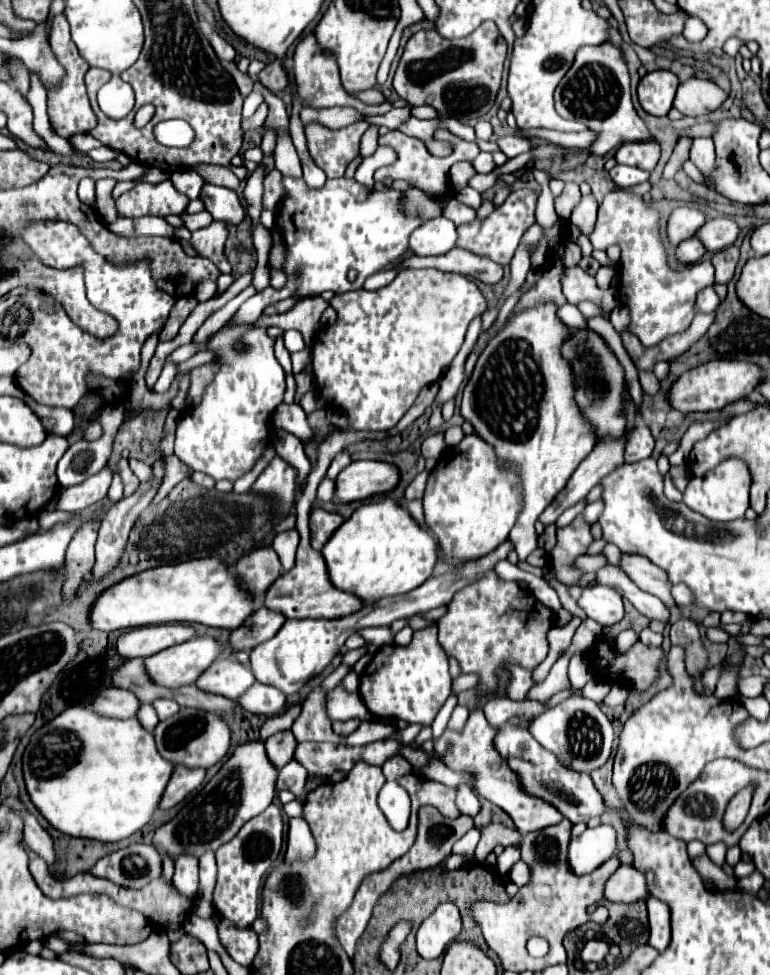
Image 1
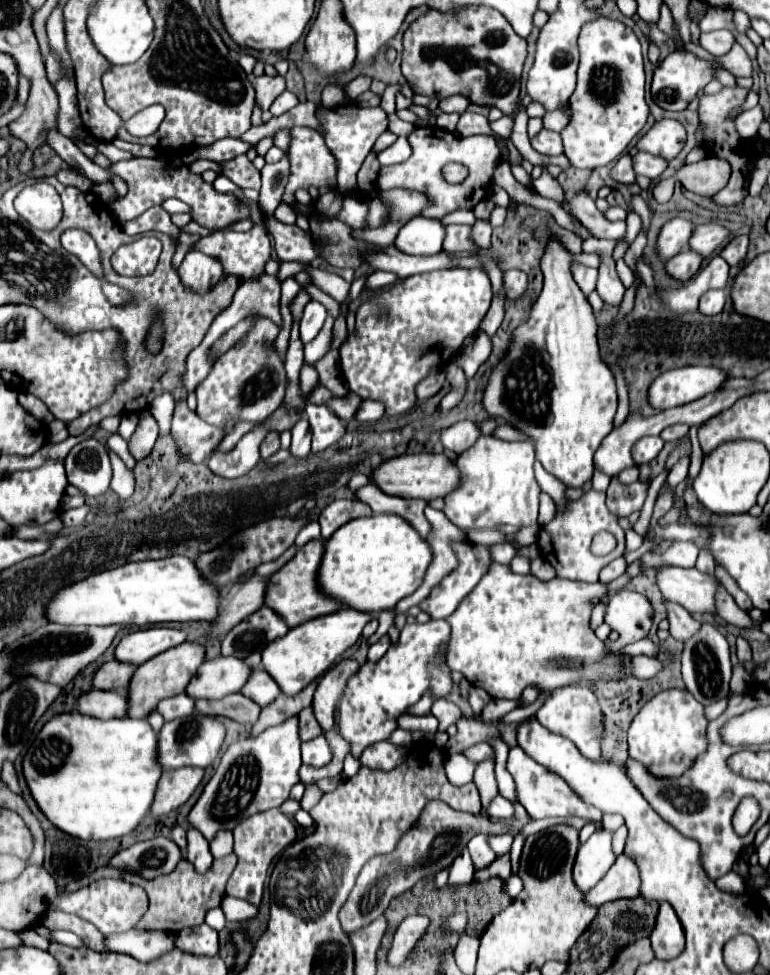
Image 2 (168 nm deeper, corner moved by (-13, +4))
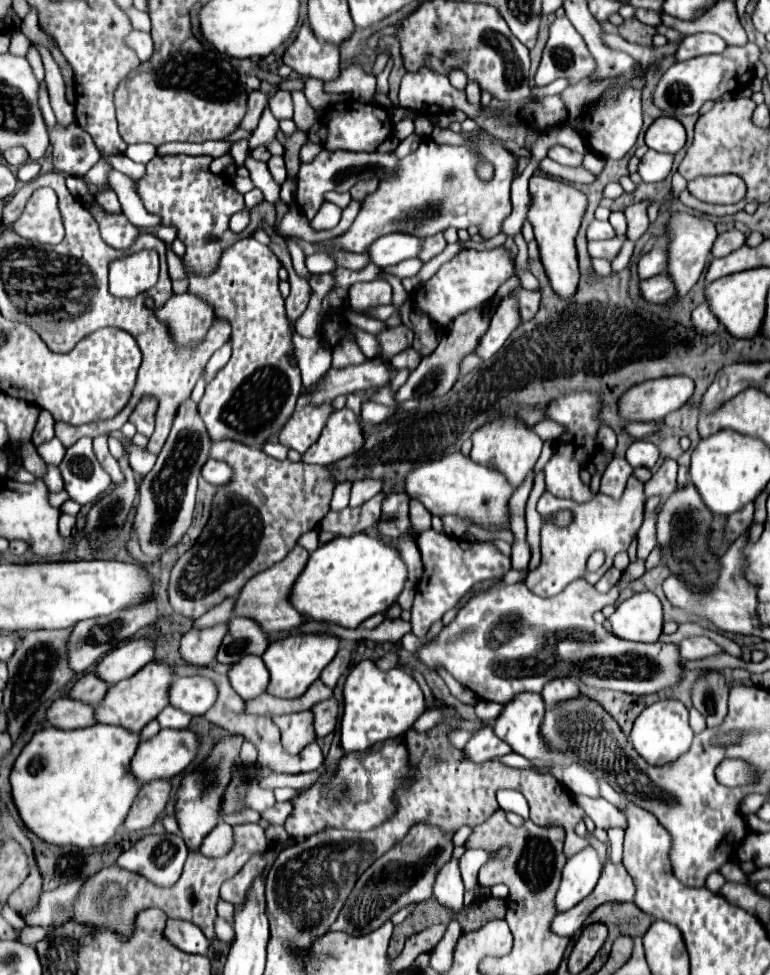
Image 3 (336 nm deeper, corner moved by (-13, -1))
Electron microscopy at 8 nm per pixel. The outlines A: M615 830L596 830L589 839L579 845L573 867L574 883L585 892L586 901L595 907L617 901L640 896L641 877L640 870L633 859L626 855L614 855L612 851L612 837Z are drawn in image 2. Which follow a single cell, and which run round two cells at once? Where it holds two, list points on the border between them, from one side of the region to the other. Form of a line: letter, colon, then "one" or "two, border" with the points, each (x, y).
A: two, border (617, 857), (603, 876), (585, 892)

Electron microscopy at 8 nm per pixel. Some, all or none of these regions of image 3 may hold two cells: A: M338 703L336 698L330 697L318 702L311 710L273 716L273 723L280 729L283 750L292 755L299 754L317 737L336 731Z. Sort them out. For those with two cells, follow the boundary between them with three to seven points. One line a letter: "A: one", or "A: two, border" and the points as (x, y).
A: two, border (312, 709), (312, 727), (316, 737)

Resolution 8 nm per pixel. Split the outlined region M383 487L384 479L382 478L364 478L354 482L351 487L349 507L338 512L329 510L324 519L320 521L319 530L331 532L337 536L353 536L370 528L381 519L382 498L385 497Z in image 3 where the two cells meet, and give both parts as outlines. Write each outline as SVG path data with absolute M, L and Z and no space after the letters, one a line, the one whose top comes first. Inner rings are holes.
M364 478L362 480L357 480L353 483L351 487L351 495L349 507L356 508L368 500L377 496L379 492L383 492L384 479L382 478Z
M379 492L377 496L359 507L347 507L338 512L329 510L320 521L319 530L331 532L337 536L353 536L367 530L381 519L381 505L384 497L385 493Z

